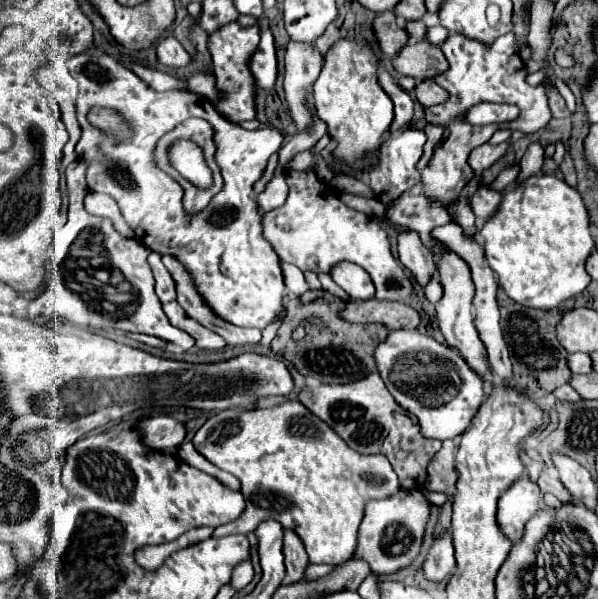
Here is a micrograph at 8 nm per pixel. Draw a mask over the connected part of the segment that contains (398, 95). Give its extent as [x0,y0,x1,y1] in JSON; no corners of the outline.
[379,69,413,131]

